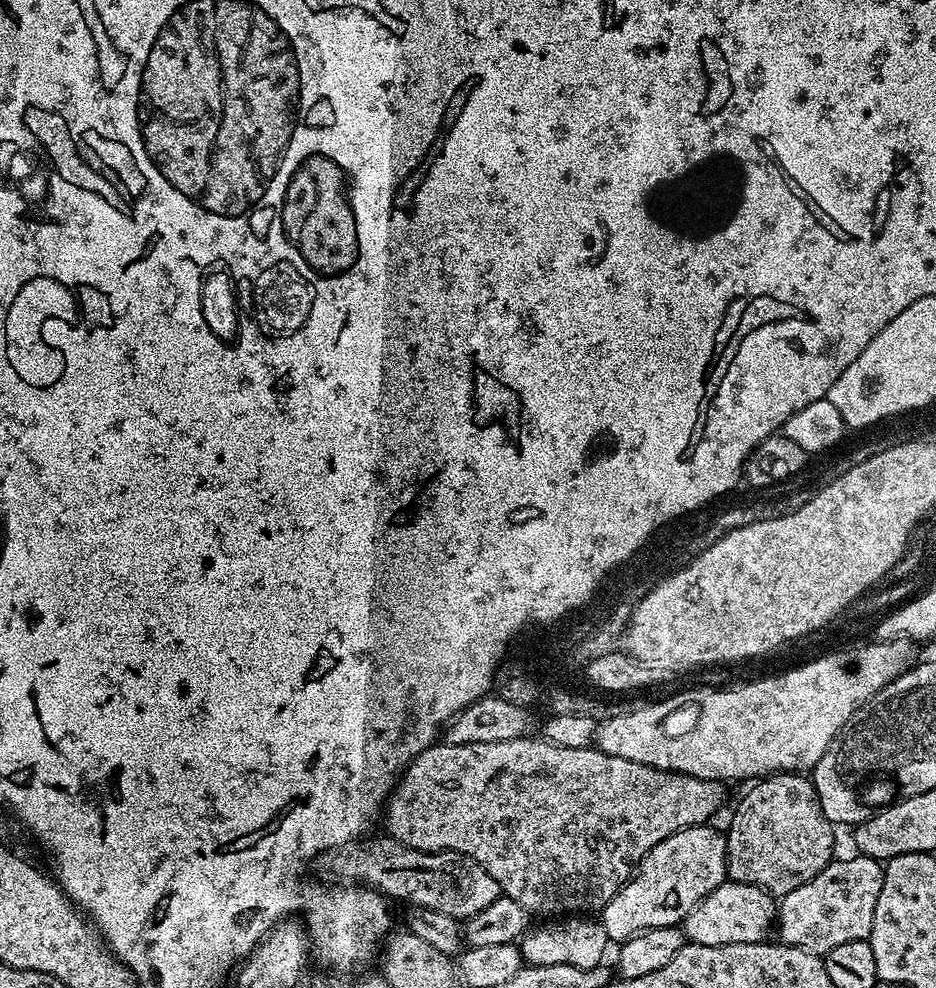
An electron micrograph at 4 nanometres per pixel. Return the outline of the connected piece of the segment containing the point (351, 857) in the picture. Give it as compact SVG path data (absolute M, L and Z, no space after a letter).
M389 836L368 842L370 841L353 841L333 849L327 855L331 872L338 875L335 877L344 880L354 877L358 879L355 881L375 888L385 897L408 900L407 903L413 907L437 910L457 920L465 920L481 913L500 895L494 878L466 855L457 852L414 851L403 847Z

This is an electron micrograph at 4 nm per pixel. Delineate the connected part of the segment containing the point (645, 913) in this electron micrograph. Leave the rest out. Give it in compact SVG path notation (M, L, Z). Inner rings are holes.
M701 826L699 828L683 828L680 832L670 834L654 850L650 850L644 855L634 875L628 883L623 884L606 902L606 906L599 913L598 921L605 928L609 941L623 942L637 932L645 932L647 928L674 928L677 927L710 894L723 884L728 875L728 842L723 831L720 832L713 826Z

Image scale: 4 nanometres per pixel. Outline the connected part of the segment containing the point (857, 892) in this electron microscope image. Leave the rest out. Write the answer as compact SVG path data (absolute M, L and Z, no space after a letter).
M852 854L849 860L833 859L810 882L790 890L778 904L779 939L808 952L826 954L845 942L867 940L874 922L874 905L882 890L881 861Z

